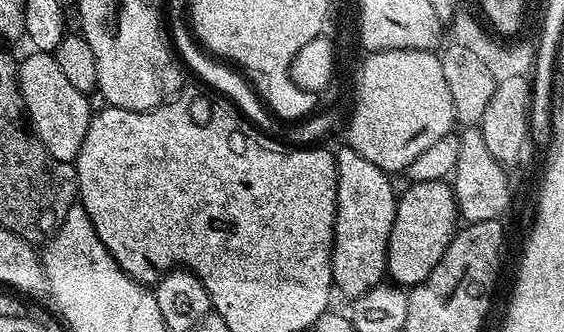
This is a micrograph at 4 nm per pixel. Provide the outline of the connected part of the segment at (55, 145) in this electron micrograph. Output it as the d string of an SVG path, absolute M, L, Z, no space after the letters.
M34 50L30 54L18 68L19 89L33 133L51 157L72 163L80 153L93 114L90 98L70 84L52 52Z

